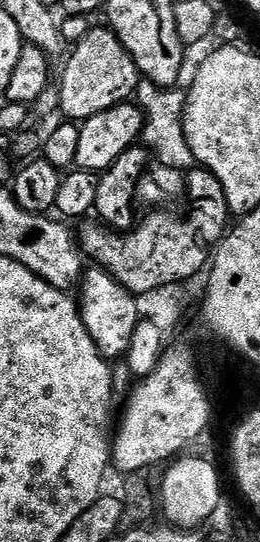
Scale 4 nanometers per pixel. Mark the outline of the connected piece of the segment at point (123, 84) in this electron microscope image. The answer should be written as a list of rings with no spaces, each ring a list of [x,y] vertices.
[[[92,27],[89,35],[74,42],[75,49],[66,58],[67,66],[63,69],[63,78],[57,81],[59,91],[60,114],[68,122],[82,123],[109,107],[130,102],[136,96],[136,89],[141,80],[139,68],[133,63],[129,51],[117,39],[110,27]]]

